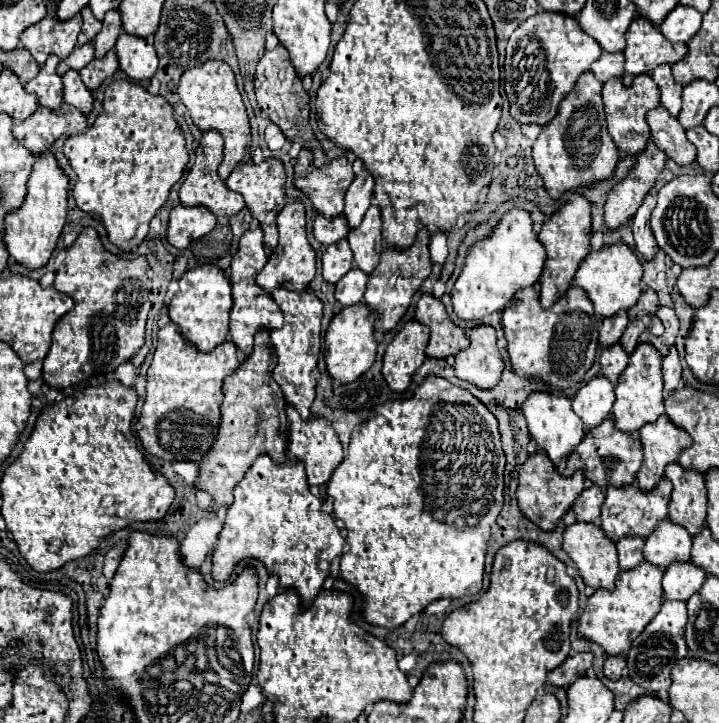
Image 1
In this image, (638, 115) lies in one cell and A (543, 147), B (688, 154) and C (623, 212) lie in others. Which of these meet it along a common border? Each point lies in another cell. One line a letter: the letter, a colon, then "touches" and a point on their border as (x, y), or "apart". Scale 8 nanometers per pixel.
A: touches (606, 121)
B: touches (647, 120)
C: touches (643, 148)

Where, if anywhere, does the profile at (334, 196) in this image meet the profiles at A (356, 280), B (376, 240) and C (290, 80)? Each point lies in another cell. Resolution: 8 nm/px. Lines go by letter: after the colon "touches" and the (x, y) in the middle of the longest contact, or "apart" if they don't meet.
A: apart
B: apart
C: touches (313, 158)

